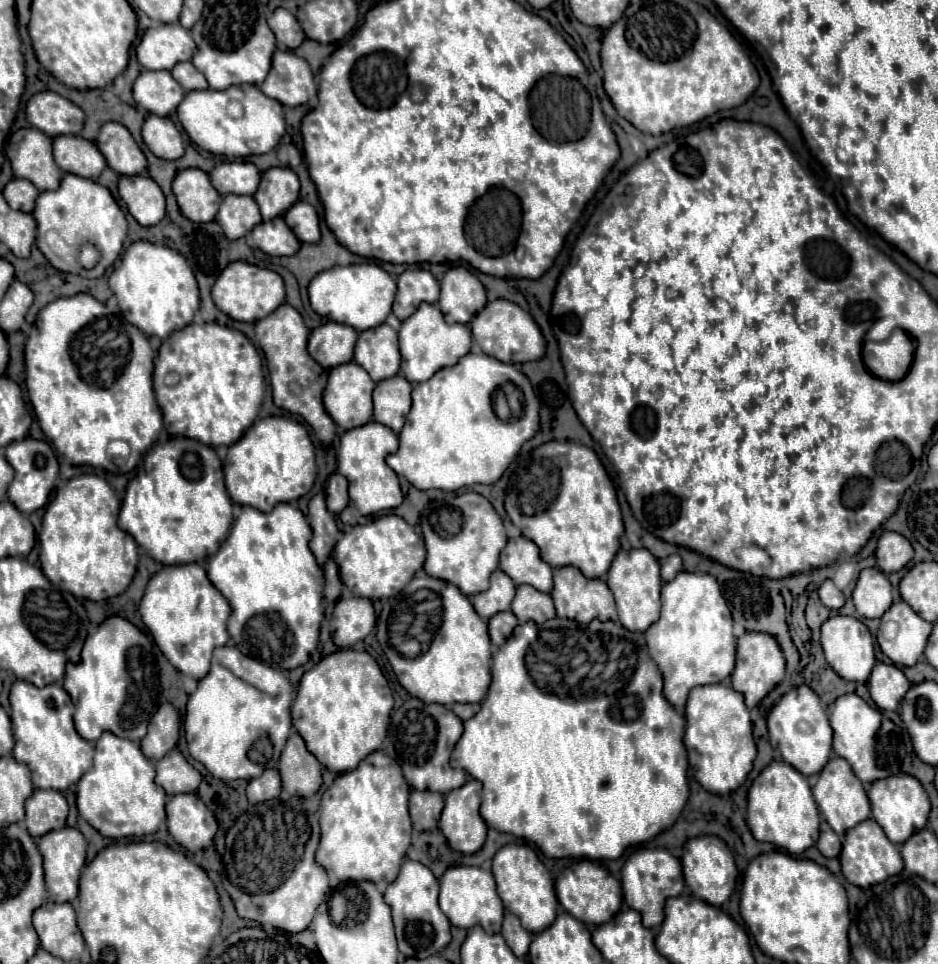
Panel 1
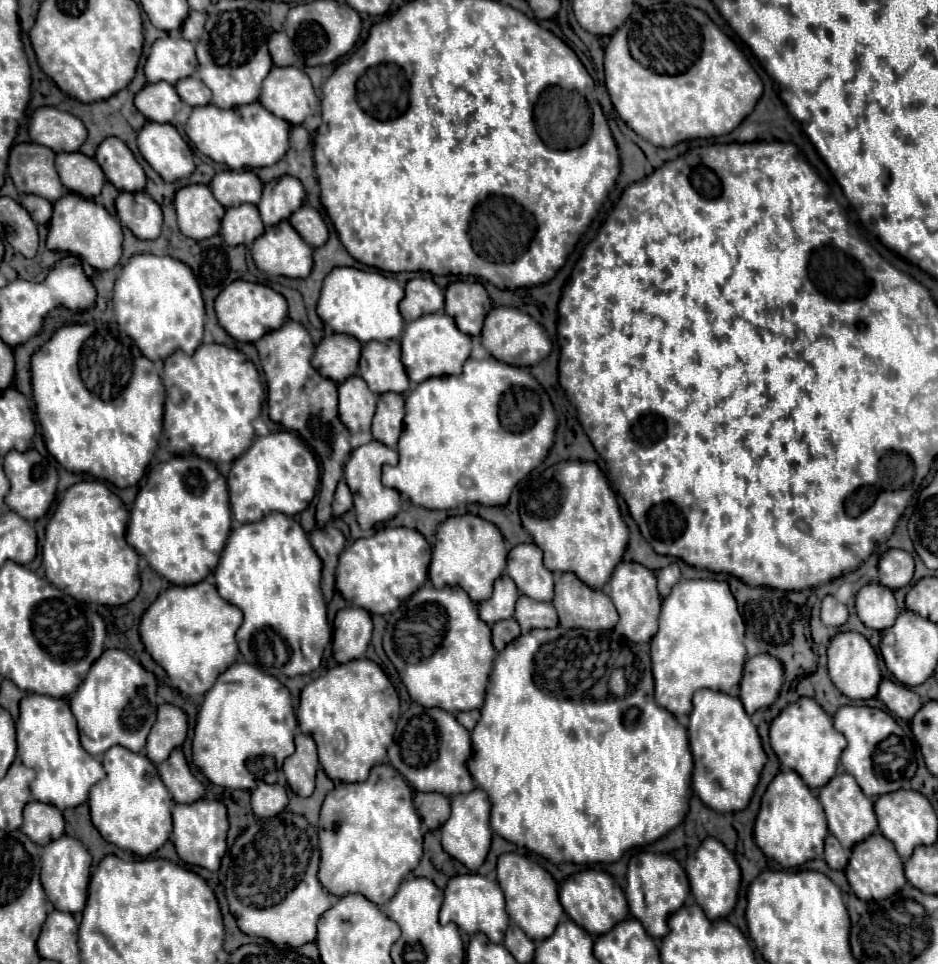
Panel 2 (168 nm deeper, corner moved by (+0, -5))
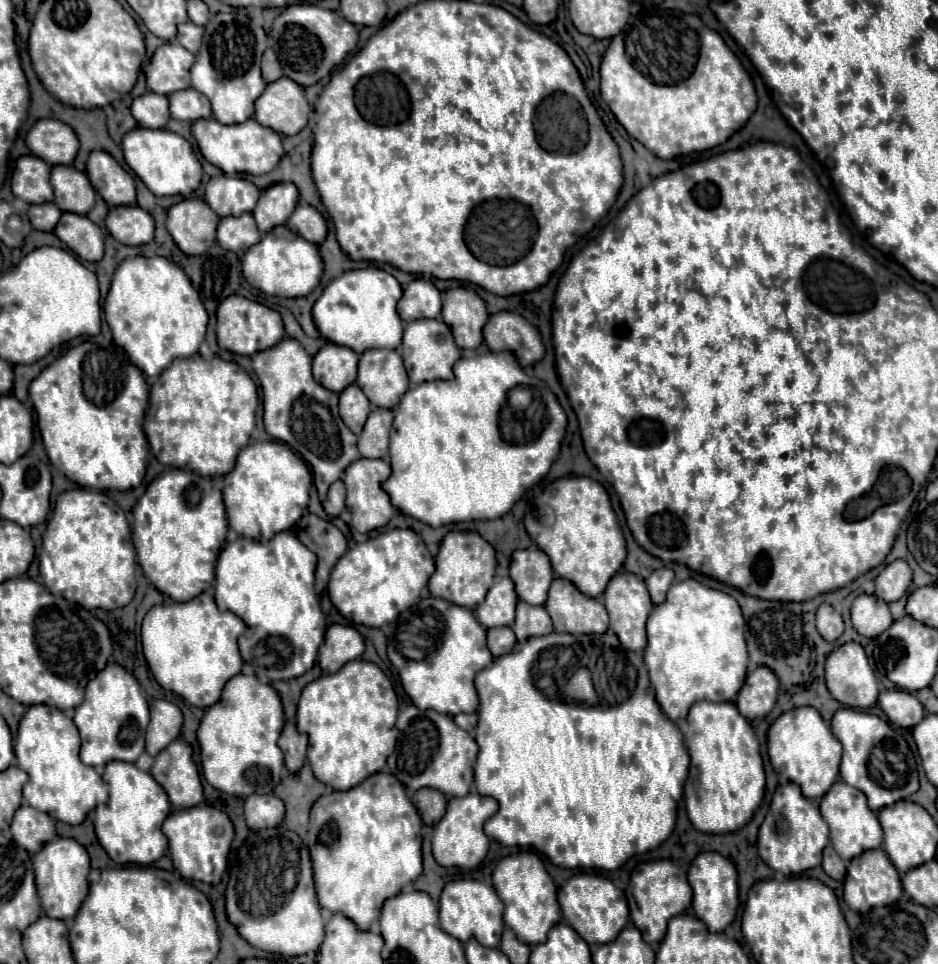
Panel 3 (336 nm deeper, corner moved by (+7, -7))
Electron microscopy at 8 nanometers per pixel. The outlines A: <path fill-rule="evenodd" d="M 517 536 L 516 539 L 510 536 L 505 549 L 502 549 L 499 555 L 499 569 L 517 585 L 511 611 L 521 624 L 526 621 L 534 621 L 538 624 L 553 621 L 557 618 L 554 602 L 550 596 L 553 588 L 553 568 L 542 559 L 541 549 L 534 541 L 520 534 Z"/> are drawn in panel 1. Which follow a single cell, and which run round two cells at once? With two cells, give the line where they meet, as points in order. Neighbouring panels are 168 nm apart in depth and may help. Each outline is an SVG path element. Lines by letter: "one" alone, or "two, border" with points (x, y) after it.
A: two, border (517, 586), (519, 584), (529, 584), (549, 594)

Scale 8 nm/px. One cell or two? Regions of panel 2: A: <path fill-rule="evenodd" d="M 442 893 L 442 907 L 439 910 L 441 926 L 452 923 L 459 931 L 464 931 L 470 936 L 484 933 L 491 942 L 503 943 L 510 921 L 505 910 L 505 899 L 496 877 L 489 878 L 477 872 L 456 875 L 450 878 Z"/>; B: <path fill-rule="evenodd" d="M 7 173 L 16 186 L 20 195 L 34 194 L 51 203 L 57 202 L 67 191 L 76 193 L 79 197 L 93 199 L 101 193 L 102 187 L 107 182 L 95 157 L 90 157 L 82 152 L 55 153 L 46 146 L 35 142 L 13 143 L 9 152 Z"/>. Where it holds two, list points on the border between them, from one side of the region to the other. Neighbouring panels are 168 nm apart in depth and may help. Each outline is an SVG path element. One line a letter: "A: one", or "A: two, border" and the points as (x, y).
A: one
B: two, border (56, 153), (54, 166), (61, 184), (67, 190)

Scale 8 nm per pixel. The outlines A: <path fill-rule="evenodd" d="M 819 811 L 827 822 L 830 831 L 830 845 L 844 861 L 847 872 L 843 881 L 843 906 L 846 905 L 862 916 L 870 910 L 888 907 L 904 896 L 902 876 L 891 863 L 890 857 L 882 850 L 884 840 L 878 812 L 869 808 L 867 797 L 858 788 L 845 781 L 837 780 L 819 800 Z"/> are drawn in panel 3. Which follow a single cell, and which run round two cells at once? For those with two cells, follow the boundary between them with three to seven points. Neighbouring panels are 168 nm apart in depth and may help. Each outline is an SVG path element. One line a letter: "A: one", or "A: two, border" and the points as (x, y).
A: two, border (881, 847), (868, 848), (847, 862)

